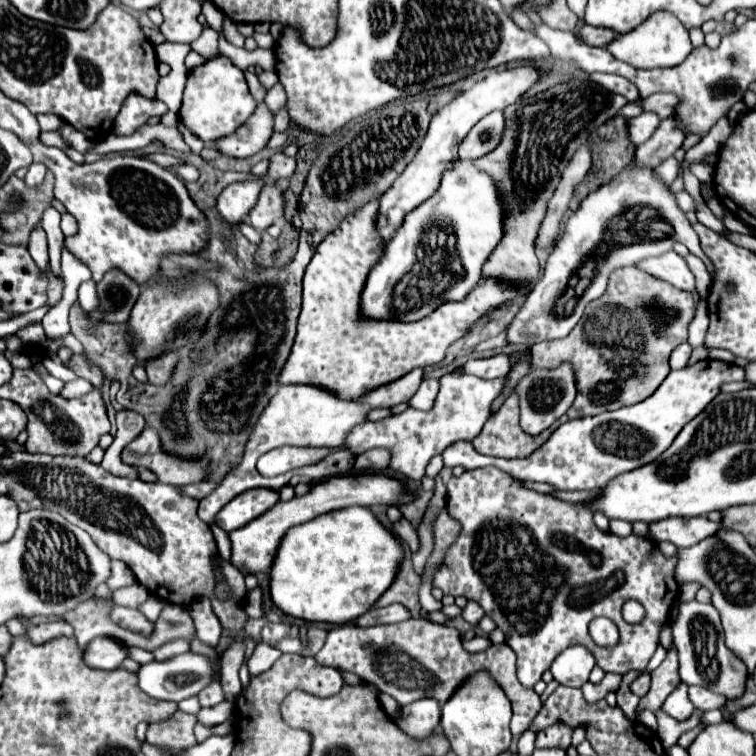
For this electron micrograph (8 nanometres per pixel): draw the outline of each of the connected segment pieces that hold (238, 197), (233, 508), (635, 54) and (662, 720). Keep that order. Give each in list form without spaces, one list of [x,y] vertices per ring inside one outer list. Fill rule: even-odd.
[[[247,181],[247,183],[233,183],[217,197],[217,211],[231,223],[241,223],[247,213],[253,209],[259,193],[263,189],[263,181]]]
[[[249,489],[233,501],[229,501],[215,517],[215,523],[225,531],[235,531],[247,525],[249,521],[263,515],[279,501],[279,493],[273,489]]]
[[[653,13],[643,25],[639,25],[639,29],[619,35],[607,47],[607,51],[615,59],[625,61],[633,67],[641,67],[641,69],[675,67],[675,65],[683,63],[687,59],[687,55],[691,53],[691,41],[689,41],[689,33],[683,29],[683,25],[679,25],[679,21],[675,21],[675,17],[671,17],[669,13]]]
[[[657,709],[657,711],[655,711],[657,723],[659,723],[657,734],[664,749],[668,750],[670,747],[673,747],[673,745],[677,743],[677,739],[679,739],[685,731],[689,731],[689,729],[697,727],[697,725],[699,725],[699,715],[701,715],[701,711],[695,711],[695,713],[693,713],[693,717],[691,717],[689,721],[679,723],[679,721],[675,721],[673,717],[669,717],[663,709]]]

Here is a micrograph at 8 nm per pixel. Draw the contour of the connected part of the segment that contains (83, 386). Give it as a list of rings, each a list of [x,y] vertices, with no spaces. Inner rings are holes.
[[[75,379],[75,381],[65,383],[63,389],[59,391],[59,395],[71,399],[71,397],[79,397],[79,395],[83,395],[83,393],[87,393],[87,391],[91,391],[91,389],[93,389],[93,387],[87,385],[87,381],[83,381],[83,379]]]

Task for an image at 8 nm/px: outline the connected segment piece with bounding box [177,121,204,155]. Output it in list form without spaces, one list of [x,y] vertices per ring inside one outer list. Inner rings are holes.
[[[178,121],[177,128],[182,134],[184,141],[190,147],[191,151],[197,155],[202,151],[204,142],[195,136],[181,121]]]

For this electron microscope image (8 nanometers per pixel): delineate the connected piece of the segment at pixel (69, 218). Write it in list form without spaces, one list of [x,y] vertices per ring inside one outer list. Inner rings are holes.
[[[63,213],[63,219],[61,219],[61,231],[63,231],[63,235],[65,235],[65,237],[69,237],[69,235],[75,235],[75,233],[77,233],[77,221],[75,221],[75,217],[73,217],[73,215]]]

